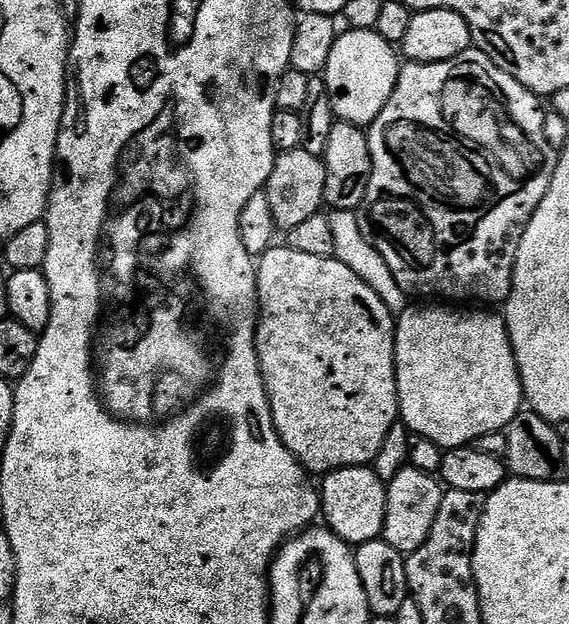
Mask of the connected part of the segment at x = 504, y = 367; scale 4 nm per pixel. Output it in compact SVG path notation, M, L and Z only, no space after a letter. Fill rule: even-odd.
M408 306L398 313L395 326L395 381L399 387L399 415L402 423L406 424L408 429L416 437L432 440L444 450L452 448L462 448L478 441L479 437L490 432L501 432L507 429L509 422L524 407L525 397L523 394L523 383L517 370L515 355L511 349L511 339L507 333L507 324L503 321L502 315L493 313L491 310L479 310L483 312L458 312L458 307L443 306L447 308L414 308Z

